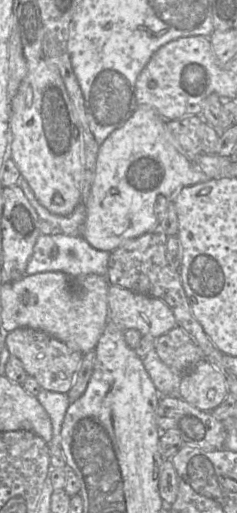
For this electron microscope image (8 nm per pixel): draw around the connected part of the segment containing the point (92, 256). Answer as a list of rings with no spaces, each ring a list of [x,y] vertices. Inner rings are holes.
[[[62,233],[41,234],[27,264],[26,274],[59,271],[65,273],[71,279],[90,274],[107,277],[109,258],[109,252],[93,248],[82,236],[68,236]]]

